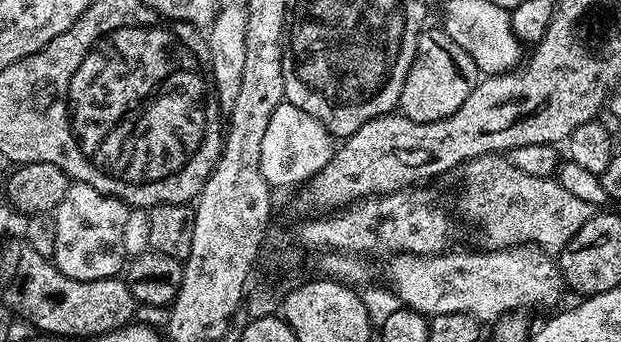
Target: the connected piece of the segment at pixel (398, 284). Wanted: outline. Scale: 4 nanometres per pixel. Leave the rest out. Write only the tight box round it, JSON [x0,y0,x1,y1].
[386,245,565,321]

